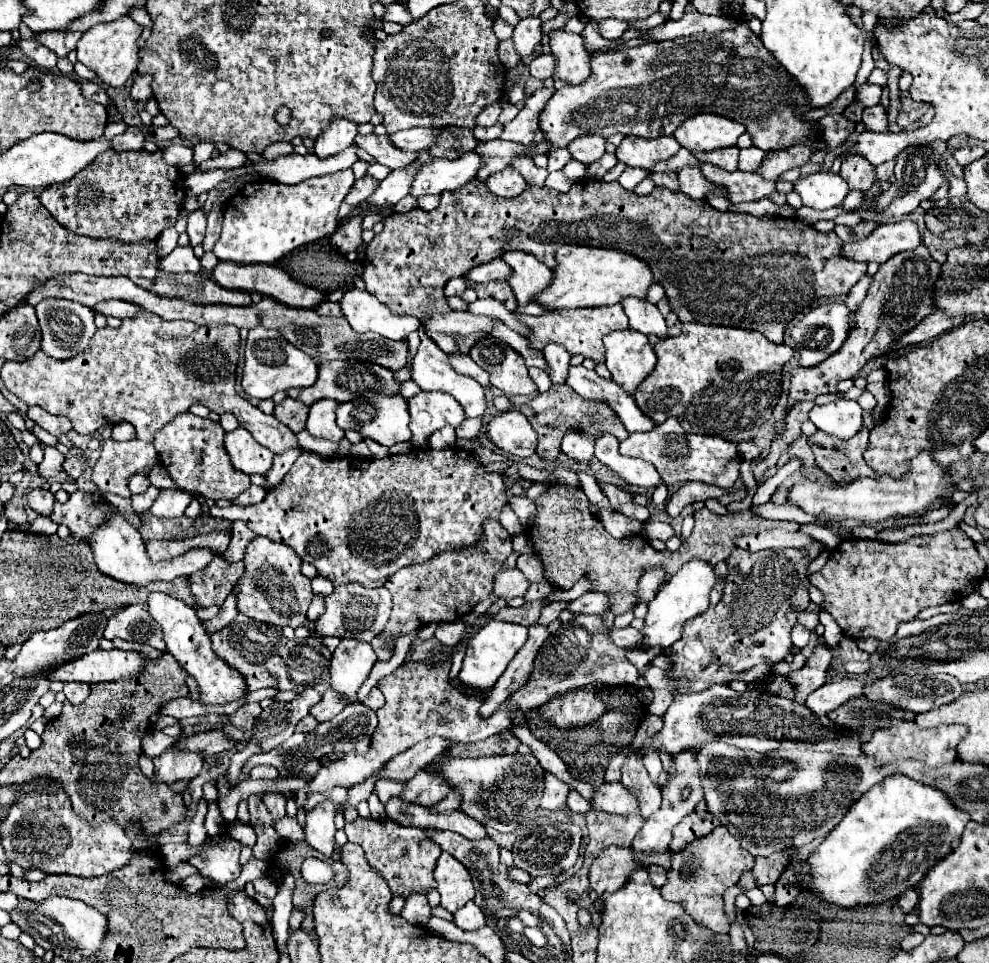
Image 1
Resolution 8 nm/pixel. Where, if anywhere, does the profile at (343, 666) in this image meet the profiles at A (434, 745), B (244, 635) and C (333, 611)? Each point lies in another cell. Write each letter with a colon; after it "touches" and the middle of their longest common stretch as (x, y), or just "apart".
A: apart
B: touches (329, 667)
C: touches (356, 639)

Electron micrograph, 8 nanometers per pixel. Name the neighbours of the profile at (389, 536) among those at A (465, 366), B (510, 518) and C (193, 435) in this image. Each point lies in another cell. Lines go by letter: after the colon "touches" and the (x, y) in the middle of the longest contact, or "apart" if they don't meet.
A: apart
B: touches (501, 510)
C: touches (223, 502)

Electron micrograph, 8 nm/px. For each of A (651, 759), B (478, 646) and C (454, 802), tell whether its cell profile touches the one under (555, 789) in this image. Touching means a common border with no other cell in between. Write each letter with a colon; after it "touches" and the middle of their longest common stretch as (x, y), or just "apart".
A: apart
B: apart
C: apart

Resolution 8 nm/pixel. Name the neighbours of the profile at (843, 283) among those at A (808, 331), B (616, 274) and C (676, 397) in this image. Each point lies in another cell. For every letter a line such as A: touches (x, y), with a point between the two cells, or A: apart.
A: touches (801, 313)
B: touches (607, 247)
C: touches (736, 327)

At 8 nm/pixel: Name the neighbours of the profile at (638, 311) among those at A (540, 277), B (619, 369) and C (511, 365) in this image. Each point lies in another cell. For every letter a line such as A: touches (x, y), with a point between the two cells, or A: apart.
A: apart
B: touches (637, 330)
C: apart

